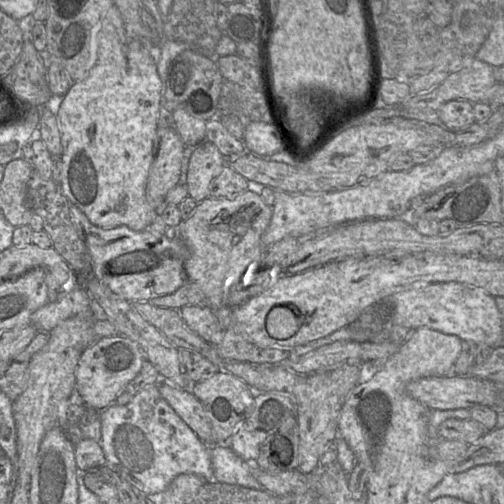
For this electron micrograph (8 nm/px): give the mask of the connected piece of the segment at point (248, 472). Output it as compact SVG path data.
M229 445L210 446L210 457L216 482L264 490L256 479L253 469Z

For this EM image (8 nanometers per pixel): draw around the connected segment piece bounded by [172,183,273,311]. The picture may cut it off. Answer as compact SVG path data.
M249 183L249 189L234 197L208 197L200 201L192 215L182 220L179 227L172 230L189 250L189 257L184 263L187 280L196 283L201 288L208 299L208 307L213 311L228 307L231 288L241 281L244 271L250 265L256 265L260 261L264 251L261 237L269 226L272 213L272 207L263 201L258 188Z

